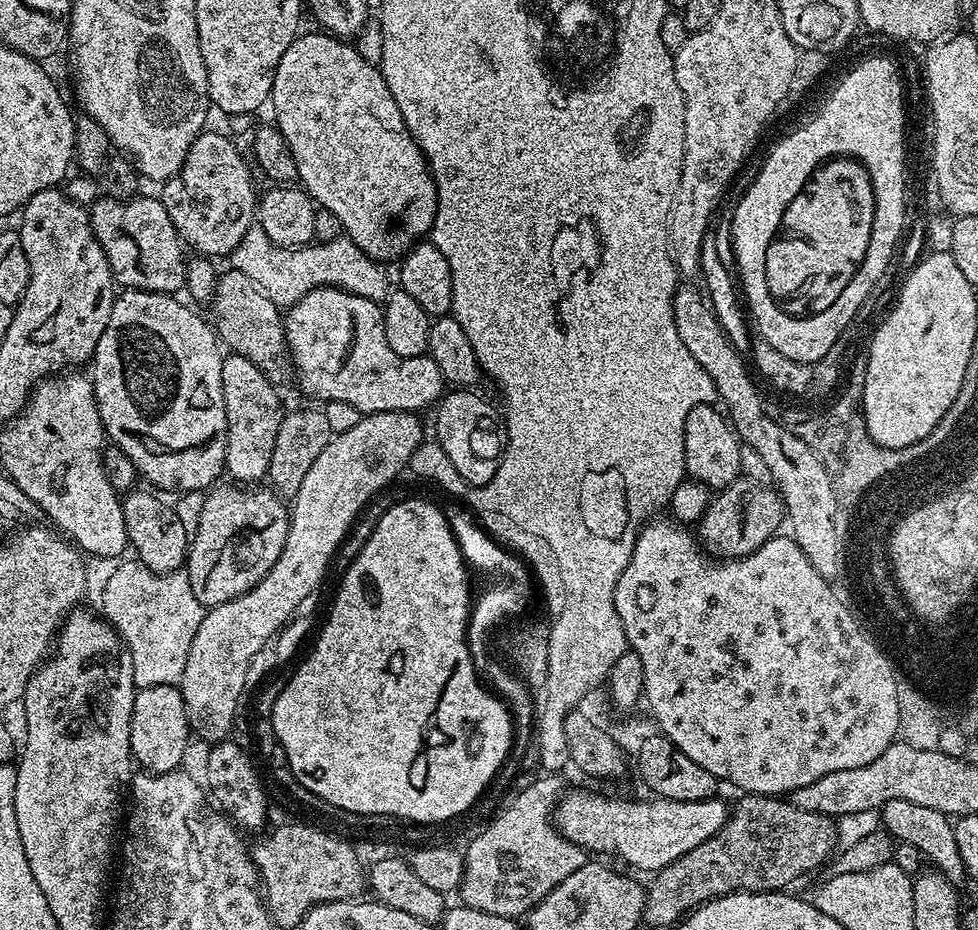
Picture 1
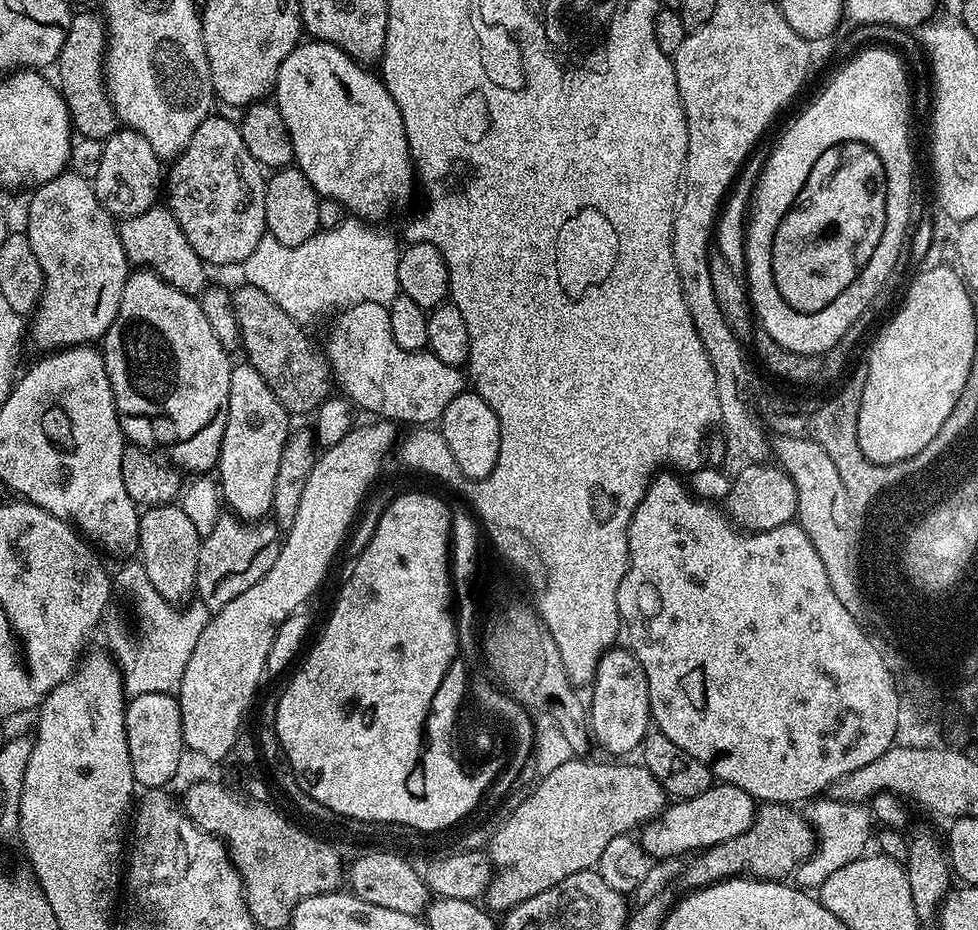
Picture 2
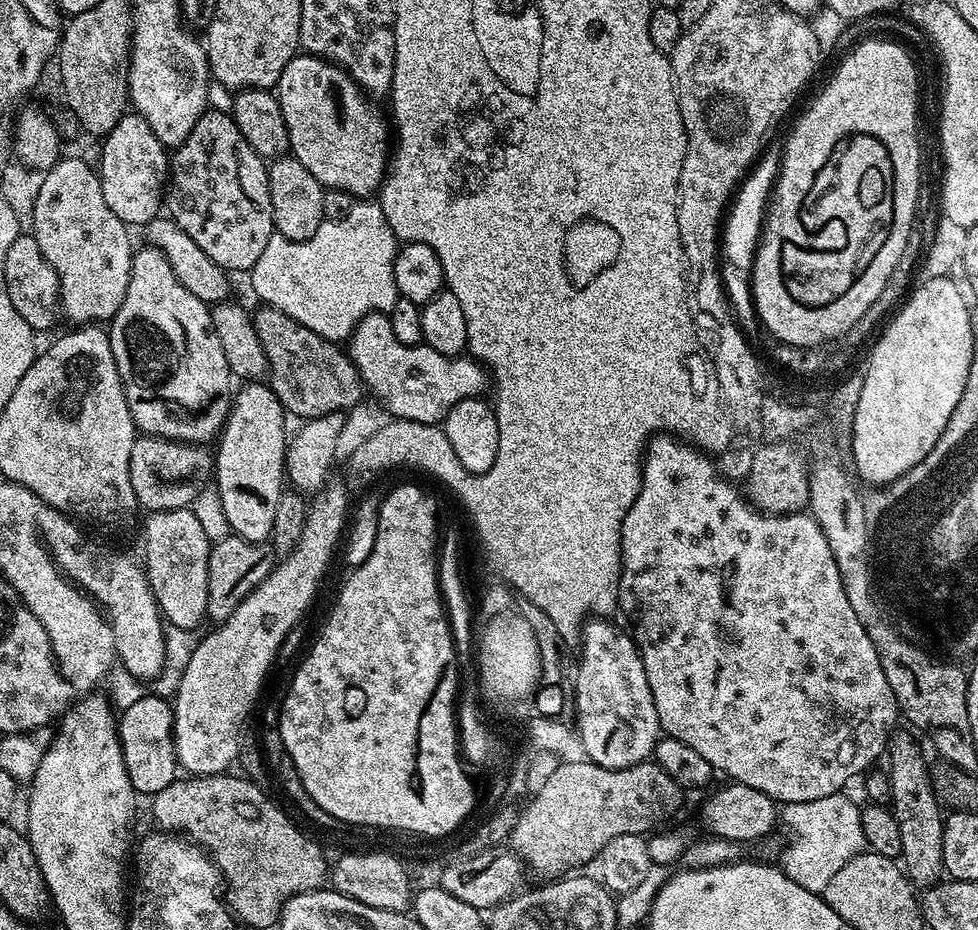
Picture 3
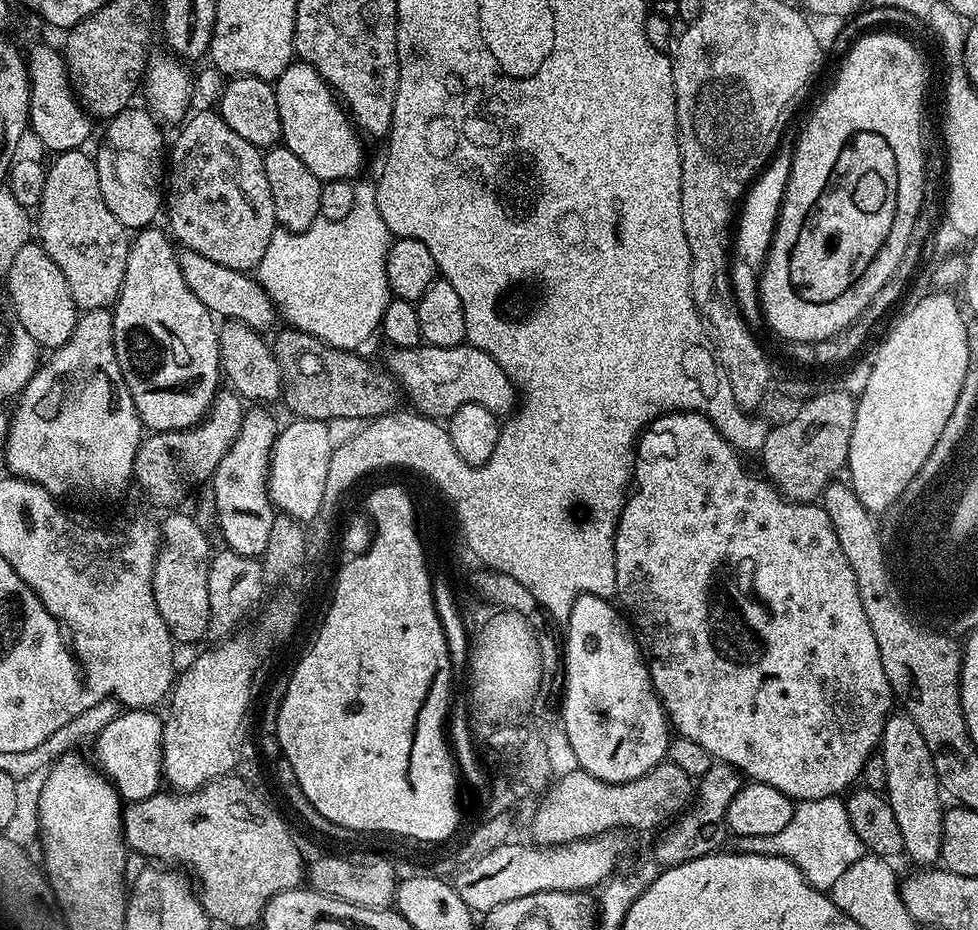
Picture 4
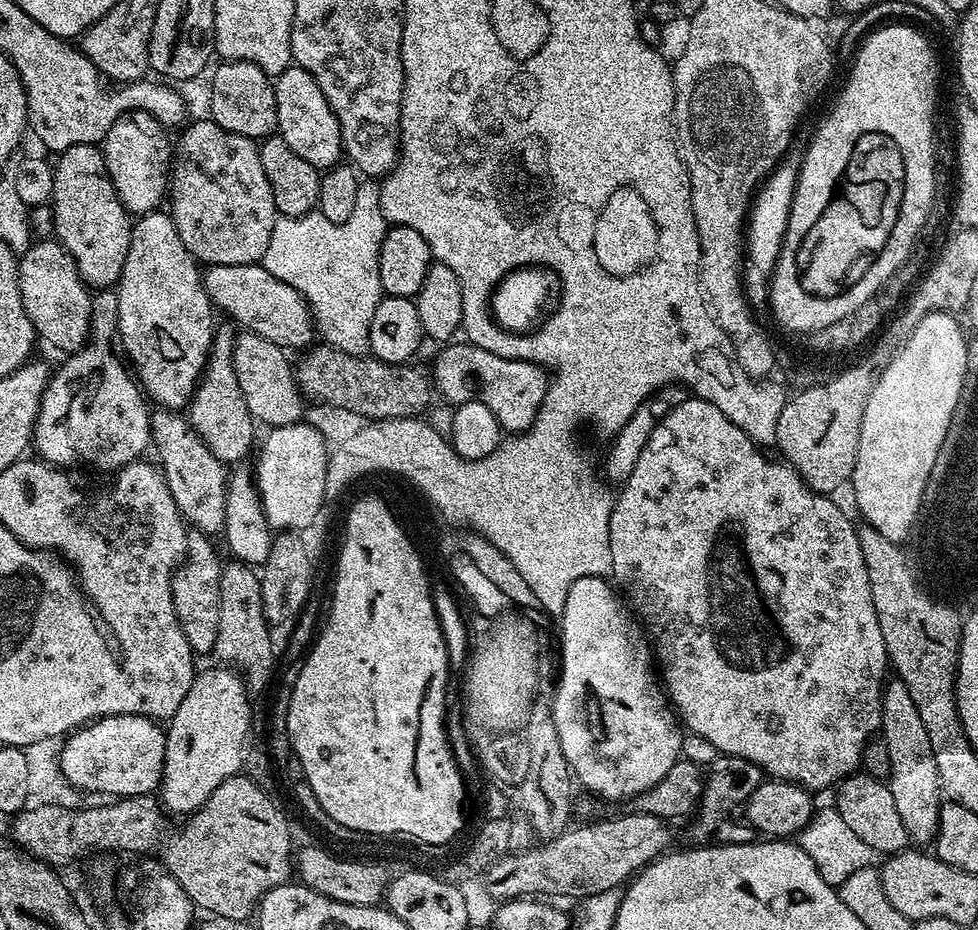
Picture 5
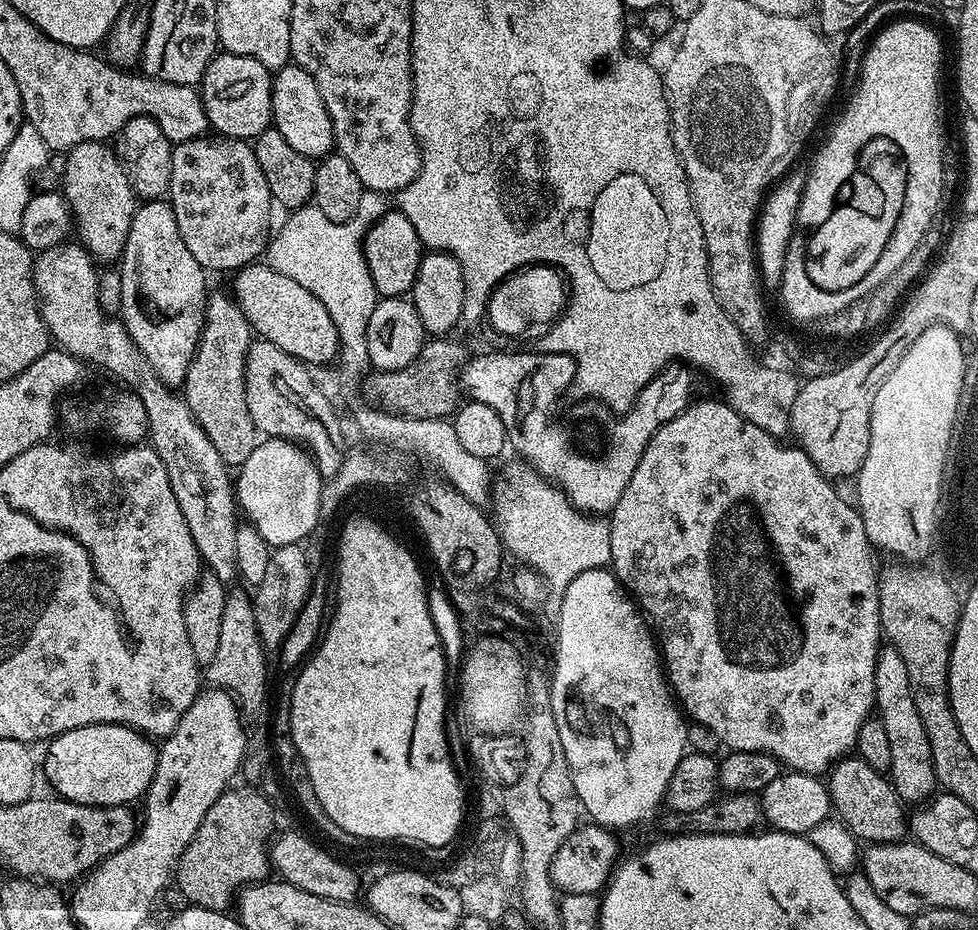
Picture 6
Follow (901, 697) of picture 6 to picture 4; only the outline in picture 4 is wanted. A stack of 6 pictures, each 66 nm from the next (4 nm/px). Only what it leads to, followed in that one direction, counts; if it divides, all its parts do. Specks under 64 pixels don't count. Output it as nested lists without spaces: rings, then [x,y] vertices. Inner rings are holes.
[[[896,710],[889,715],[878,752],[886,762],[884,787],[890,809],[894,810],[895,819],[902,830],[903,855],[909,856],[916,866],[939,865],[946,811],[945,797],[942,795],[940,779],[932,761],[930,746],[926,738],[922,738],[918,722],[914,722],[908,711]]]

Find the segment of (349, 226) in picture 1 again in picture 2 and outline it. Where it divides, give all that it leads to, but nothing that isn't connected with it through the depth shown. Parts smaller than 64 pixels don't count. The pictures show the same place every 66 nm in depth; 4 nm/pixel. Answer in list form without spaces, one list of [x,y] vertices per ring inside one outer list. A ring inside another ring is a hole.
[[[309,39],[286,54],[286,62],[278,70],[274,103],[286,122],[286,130],[290,130],[295,167],[310,178],[310,186],[321,198],[338,202],[365,222],[380,222],[376,220],[390,215],[392,208],[411,198],[418,177],[406,142],[406,126],[402,126],[398,102],[390,98],[390,90],[375,71],[350,58],[338,46]]]

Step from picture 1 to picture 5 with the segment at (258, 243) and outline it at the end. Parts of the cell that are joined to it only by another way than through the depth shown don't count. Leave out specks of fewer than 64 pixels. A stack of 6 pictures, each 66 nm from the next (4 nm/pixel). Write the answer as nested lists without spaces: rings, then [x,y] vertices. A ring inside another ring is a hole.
[[[364,178],[358,186],[354,214],[350,214],[346,222],[335,224],[319,210],[313,210],[304,216],[280,216],[274,222],[274,230],[270,230],[270,242],[262,261],[264,268],[270,270],[278,282],[286,282],[286,286],[292,286],[298,290],[298,294],[302,294],[312,311],[315,331],[319,335],[321,332],[331,347],[351,356],[362,356],[368,352],[370,321],[374,318],[374,310],[378,310],[378,302],[384,296],[382,278],[378,274],[378,258],[384,233],[389,227],[382,214],[379,183],[375,179]]]

